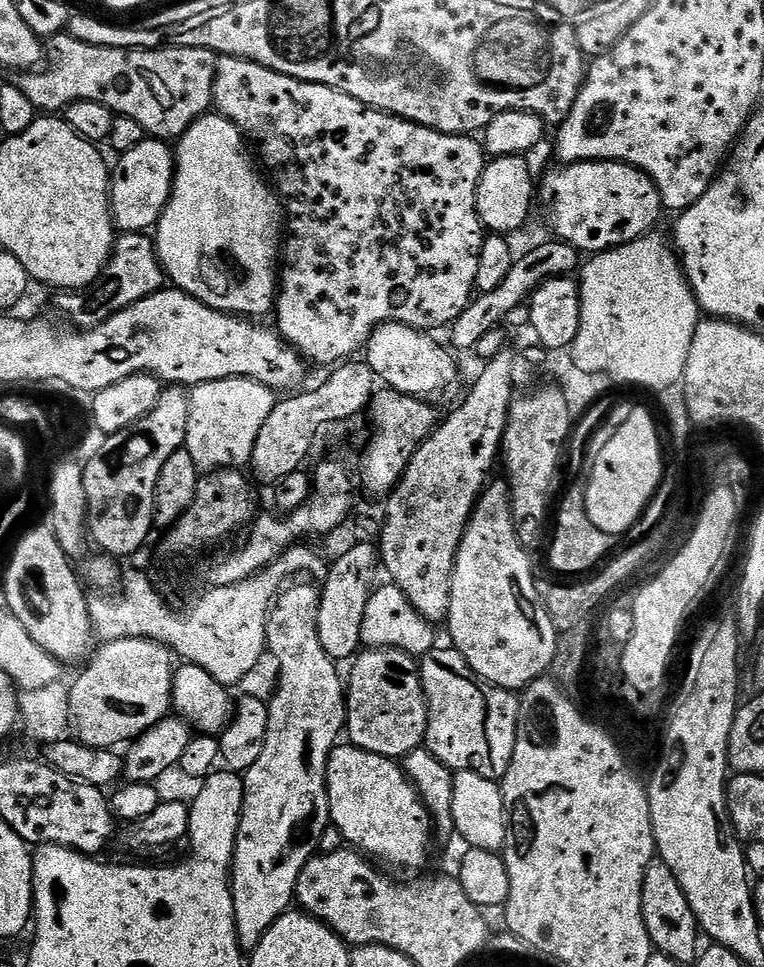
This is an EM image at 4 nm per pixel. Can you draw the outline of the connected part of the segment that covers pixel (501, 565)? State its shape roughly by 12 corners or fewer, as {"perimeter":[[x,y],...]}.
{"perimeter":[[503,479],[476,500],[446,627],[487,684],[523,690],[558,633]]}

